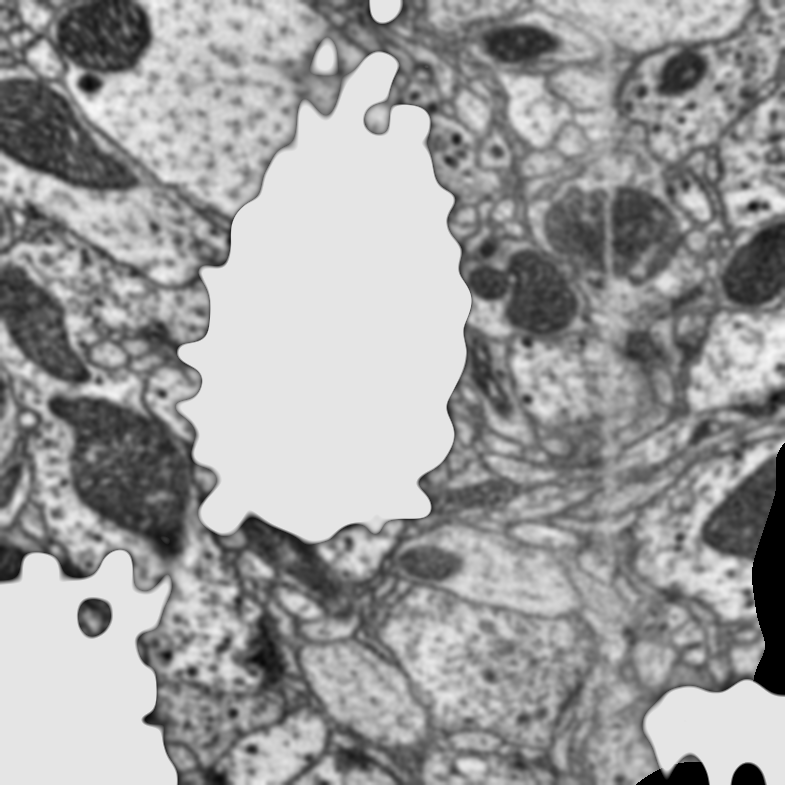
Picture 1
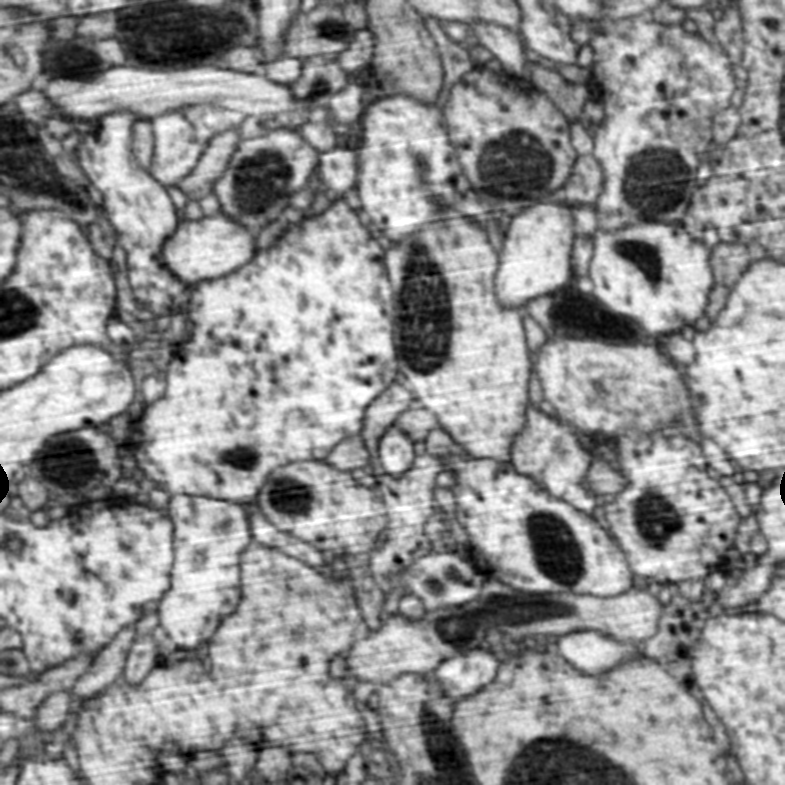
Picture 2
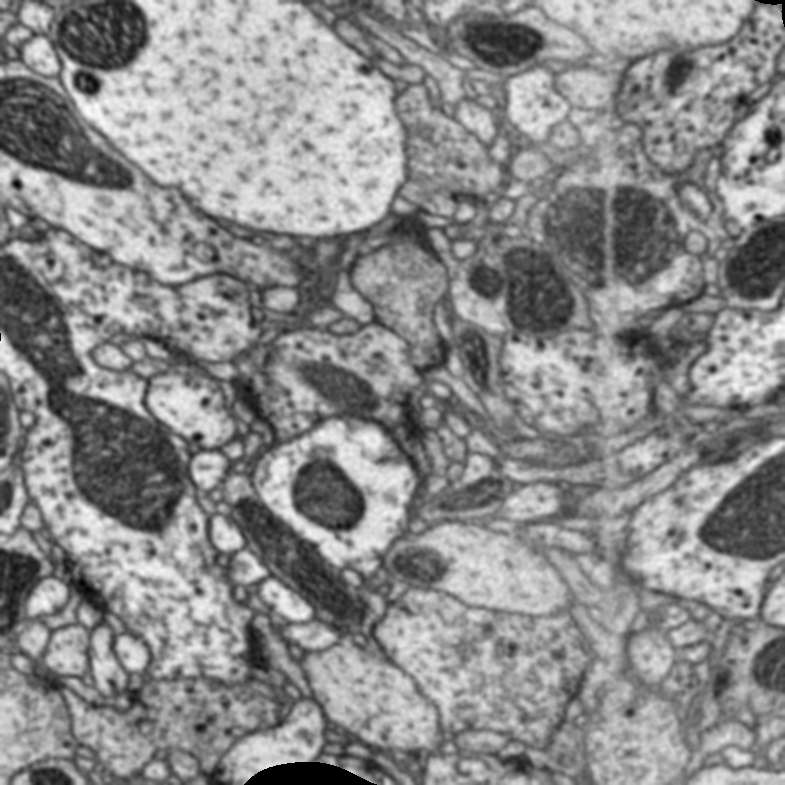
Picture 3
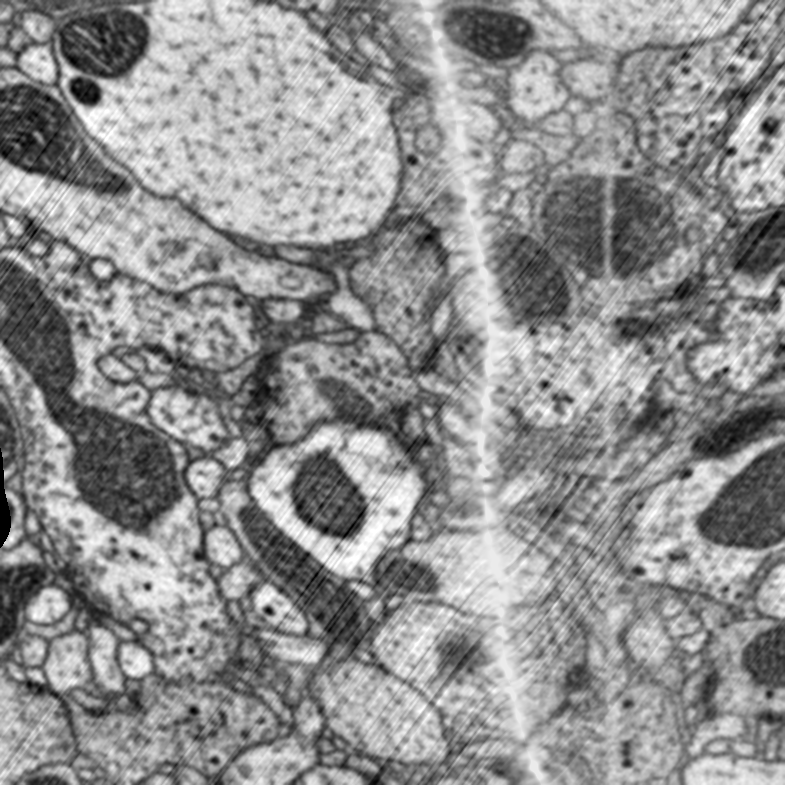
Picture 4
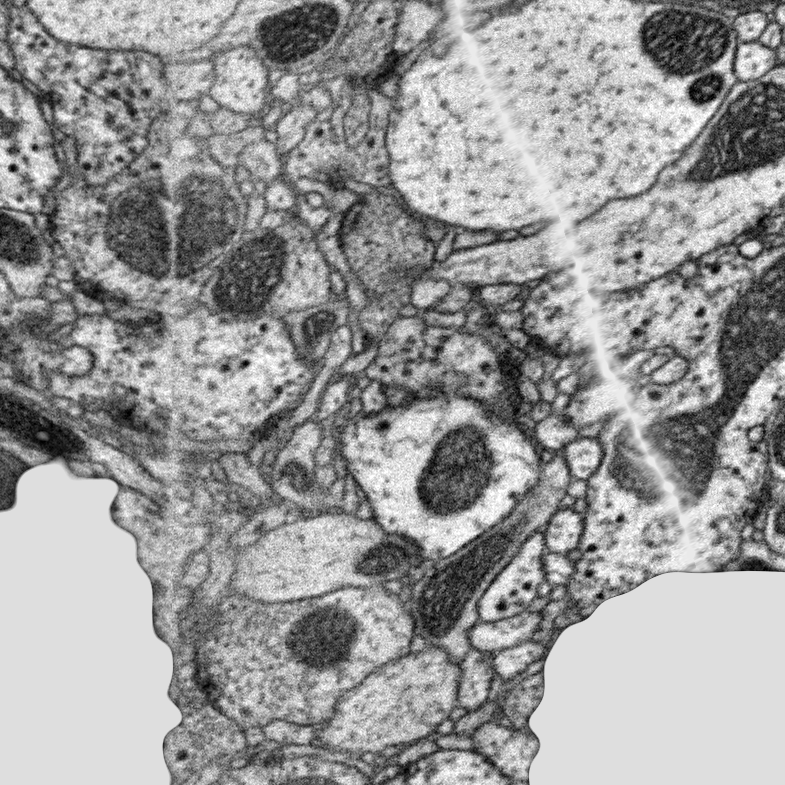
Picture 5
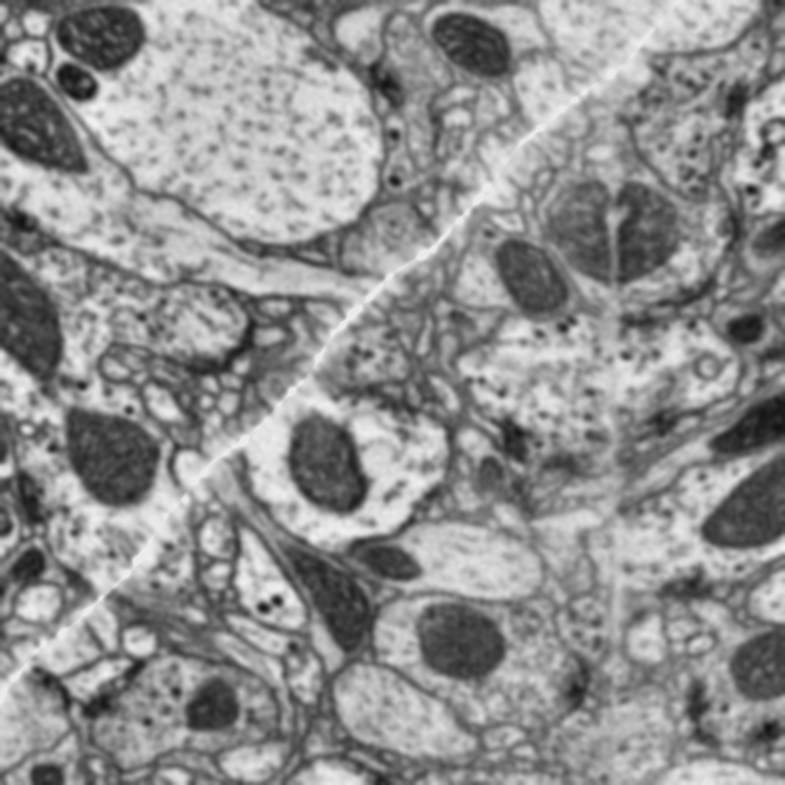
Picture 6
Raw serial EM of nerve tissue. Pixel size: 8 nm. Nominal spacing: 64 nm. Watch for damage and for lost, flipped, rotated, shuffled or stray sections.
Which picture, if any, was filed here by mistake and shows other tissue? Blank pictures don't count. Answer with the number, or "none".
2

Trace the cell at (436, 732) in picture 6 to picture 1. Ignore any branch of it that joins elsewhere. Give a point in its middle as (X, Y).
(357, 689)

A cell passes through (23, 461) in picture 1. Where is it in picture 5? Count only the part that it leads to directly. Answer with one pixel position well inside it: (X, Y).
(784, 519)

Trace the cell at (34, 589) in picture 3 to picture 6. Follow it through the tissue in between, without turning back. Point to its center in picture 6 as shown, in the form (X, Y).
(37, 604)

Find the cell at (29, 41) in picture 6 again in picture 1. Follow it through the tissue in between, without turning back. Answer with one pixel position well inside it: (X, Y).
(40, 56)

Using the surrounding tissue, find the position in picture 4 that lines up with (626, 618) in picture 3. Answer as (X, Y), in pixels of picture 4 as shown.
(625, 609)

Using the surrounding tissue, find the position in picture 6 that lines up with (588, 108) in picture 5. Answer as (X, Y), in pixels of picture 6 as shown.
(195, 104)

